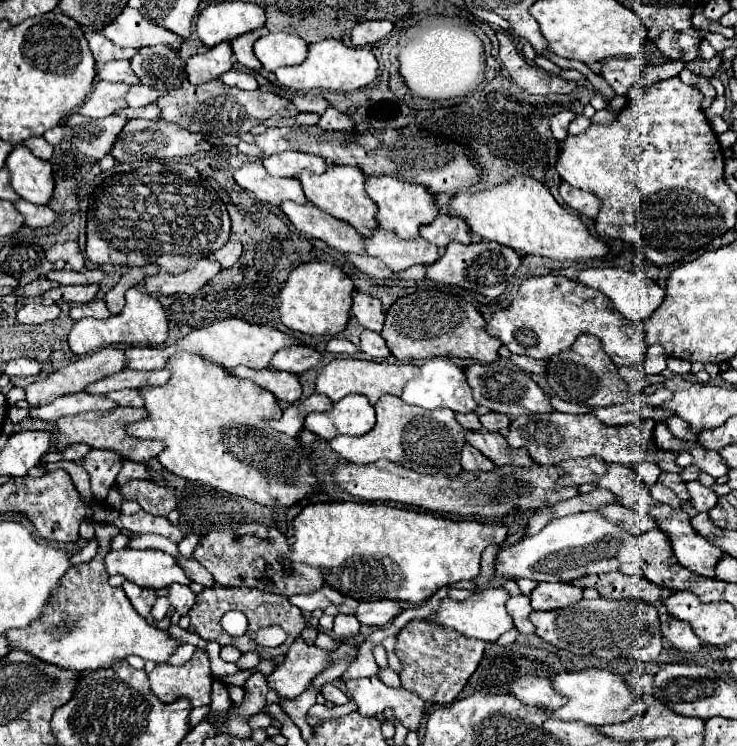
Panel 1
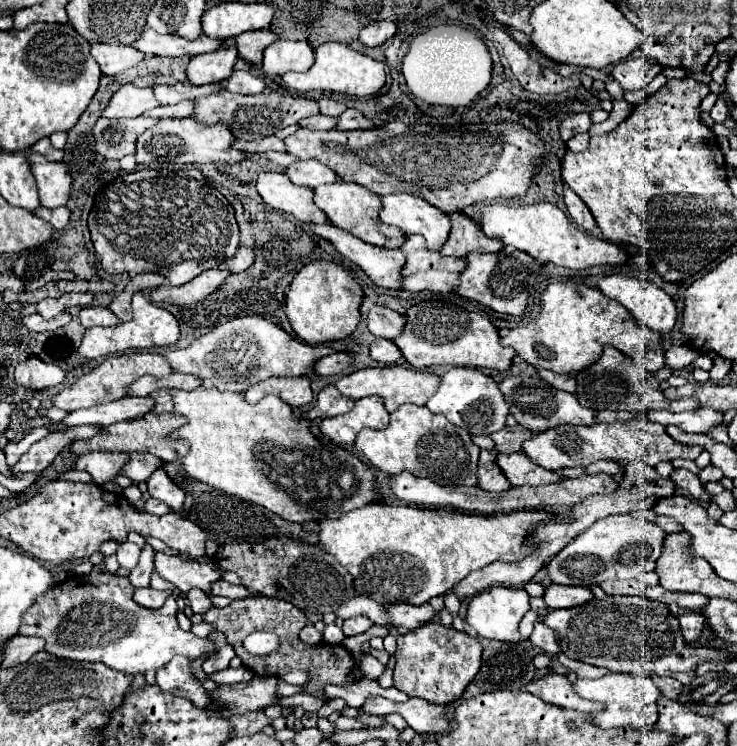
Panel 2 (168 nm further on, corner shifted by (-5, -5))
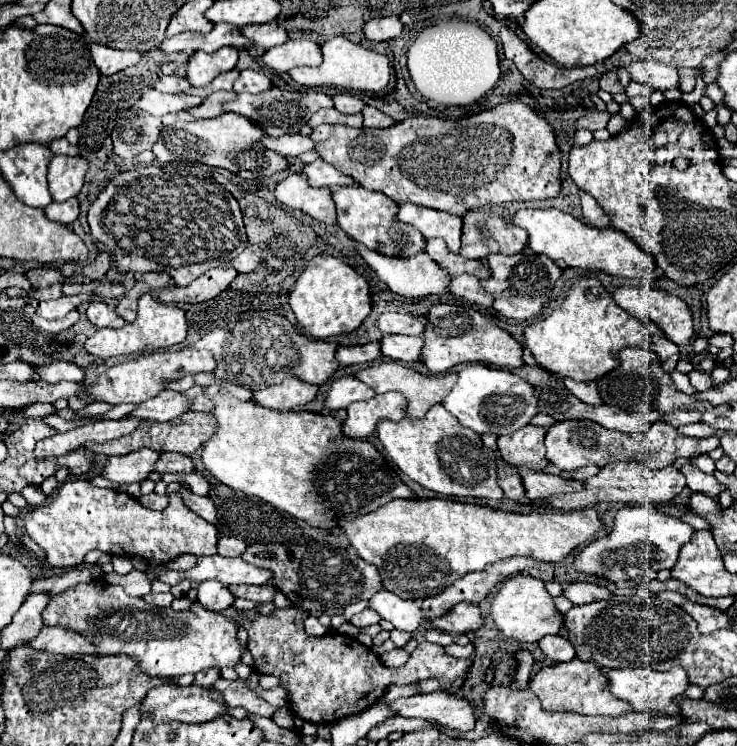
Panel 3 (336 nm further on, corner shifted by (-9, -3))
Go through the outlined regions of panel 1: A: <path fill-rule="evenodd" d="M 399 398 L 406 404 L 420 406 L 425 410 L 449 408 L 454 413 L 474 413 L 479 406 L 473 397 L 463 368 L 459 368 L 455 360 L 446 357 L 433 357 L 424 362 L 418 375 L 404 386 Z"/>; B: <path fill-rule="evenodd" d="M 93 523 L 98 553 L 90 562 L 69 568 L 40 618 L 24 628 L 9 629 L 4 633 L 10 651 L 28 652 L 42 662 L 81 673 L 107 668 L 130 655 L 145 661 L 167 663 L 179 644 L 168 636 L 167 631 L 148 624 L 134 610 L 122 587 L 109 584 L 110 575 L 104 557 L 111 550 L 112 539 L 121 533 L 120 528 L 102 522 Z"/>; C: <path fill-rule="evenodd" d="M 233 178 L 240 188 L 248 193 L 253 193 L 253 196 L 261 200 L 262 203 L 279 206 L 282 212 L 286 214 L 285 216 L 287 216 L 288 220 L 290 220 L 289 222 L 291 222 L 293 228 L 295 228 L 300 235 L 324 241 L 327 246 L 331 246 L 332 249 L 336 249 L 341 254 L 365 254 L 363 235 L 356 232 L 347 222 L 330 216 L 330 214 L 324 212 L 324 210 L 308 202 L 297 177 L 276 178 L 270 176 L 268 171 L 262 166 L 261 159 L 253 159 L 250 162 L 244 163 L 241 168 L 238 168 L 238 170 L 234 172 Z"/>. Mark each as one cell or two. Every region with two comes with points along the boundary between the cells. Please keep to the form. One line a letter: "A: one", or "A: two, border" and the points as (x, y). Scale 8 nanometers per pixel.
A: one
B: one
C: two, border (307, 202), (301, 203), (284, 200), (279, 207)

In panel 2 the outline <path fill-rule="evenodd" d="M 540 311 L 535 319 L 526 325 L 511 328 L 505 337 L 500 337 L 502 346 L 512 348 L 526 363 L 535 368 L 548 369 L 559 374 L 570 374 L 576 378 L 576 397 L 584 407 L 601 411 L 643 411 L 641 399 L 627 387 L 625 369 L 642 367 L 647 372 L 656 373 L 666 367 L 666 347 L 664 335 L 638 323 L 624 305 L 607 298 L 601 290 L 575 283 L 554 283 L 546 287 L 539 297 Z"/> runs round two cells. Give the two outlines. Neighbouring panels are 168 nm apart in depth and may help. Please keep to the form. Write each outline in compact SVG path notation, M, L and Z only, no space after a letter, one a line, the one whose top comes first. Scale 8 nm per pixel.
M551 282L539 302L540 311L535 319L500 337L502 346L512 348L535 368L574 375L596 363L605 346L622 351L647 372L654 374L666 367L664 335L638 323L624 305L607 298L598 287Z
M605 346L602 357L596 363L586 367L582 372L574 374L576 378L576 397L584 407L589 407L601 411L609 409L611 411L643 411L641 399L633 393L633 389L627 387L627 377L625 369L635 369L638 367L636 361L624 355L622 351L612 346Z

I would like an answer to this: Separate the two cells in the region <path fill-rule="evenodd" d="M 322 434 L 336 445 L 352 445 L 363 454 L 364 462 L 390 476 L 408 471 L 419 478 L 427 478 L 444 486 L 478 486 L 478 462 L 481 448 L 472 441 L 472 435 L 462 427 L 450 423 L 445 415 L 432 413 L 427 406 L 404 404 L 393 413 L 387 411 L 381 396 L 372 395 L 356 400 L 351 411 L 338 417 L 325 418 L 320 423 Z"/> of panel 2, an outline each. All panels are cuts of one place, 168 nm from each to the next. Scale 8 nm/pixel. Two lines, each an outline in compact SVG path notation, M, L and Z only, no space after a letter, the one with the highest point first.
M372 395L356 400L351 411L338 417L325 418L320 423L322 434L336 445L355 444L361 430L386 429L390 423L390 413L387 411L381 396Z
M399 406L390 413L390 423L386 429L365 428L360 431L354 445L363 454L364 462L390 476L408 471L444 486L478 486L481 448L472 441L468 431L450 423L445 415L432 413L427 406Z

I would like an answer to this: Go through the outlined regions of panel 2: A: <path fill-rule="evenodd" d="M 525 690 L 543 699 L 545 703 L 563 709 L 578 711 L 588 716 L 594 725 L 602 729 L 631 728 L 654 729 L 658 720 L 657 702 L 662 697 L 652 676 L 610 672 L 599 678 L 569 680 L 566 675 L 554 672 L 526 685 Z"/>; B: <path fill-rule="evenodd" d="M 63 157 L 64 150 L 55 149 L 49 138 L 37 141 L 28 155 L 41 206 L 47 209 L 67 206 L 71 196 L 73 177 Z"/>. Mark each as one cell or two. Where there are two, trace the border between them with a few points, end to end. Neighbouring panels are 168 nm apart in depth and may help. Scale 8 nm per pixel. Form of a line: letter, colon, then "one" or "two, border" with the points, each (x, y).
A: two, border (572, 681), (572, 687), (577, 693), (599, 702), (602, 706), (600, 711), (587, 715)
B: two, border (31, 151), (43, 154), (50, 160), (61, 161)

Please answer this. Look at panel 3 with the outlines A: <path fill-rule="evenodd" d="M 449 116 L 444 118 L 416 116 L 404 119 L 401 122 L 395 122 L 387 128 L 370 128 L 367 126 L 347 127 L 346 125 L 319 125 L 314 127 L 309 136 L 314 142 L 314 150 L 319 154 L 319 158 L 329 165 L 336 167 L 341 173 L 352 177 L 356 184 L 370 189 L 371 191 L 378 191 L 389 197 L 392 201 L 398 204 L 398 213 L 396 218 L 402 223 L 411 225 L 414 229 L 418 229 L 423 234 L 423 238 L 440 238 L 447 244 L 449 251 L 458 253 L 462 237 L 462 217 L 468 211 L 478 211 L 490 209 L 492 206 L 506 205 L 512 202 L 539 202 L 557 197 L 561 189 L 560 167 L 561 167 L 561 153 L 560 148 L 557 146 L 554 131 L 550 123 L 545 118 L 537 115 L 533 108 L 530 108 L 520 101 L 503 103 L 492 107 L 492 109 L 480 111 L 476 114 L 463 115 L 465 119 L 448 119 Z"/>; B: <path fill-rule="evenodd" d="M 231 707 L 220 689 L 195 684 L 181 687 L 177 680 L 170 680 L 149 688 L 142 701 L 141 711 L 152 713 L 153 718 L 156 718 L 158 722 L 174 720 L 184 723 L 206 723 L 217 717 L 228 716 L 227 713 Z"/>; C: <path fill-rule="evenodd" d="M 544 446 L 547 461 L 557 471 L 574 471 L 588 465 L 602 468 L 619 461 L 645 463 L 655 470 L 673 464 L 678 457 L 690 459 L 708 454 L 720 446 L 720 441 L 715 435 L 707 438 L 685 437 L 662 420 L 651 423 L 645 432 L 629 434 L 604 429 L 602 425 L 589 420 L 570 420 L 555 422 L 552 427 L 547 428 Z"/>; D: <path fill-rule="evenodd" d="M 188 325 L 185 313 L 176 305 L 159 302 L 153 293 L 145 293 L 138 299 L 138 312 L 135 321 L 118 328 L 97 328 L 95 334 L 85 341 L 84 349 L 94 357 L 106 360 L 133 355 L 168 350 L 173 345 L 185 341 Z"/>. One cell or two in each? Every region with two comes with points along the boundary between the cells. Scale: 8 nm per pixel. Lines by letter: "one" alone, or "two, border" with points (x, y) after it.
A: two, border (397, 203), (402, 201), (414, 202), (422, 206), (450, 212), (461, 218)
B: one
C: one
D: one

